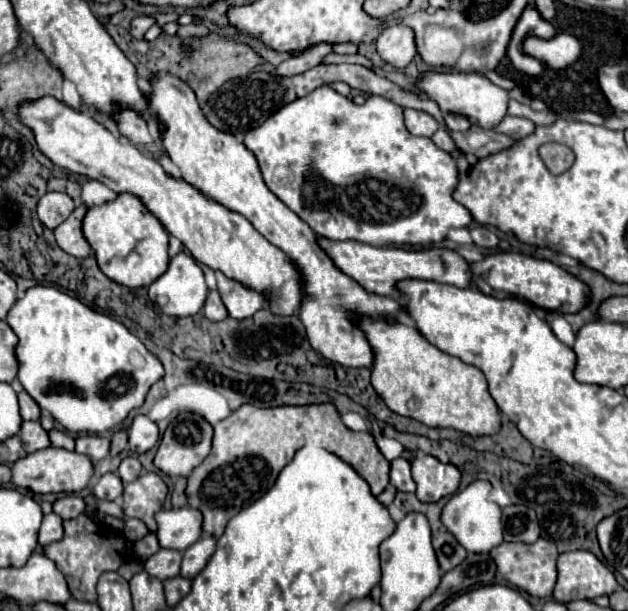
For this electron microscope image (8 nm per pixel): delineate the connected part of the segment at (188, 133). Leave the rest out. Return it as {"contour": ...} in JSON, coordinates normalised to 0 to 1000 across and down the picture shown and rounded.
{"contour":[[[242,123],[239,139],[242,152],[232,152],[232,182],[242,195],[252,198],[258,241],[287,273],[290,293],[366,345],[389,352],[411,381],[417,381],[433,401],[446,404],[462,424],[475,430],[487,480],[478,502],[478,522],[487,535],[497,571],[522,591],[541,594],[548,601],[589,601],[592,571],[580,545],[557,529],[554,516],[557,509],[570,509],[589,519],[627,522],[640,509],[637,496],[621,486],[583,480],[567,460],[529,434],[519,414],[503,401],[503,385],[497,375],[424,306],[401,247],[395,247],[395,241],[389,241],[389,234],[382,234],[373,221],[363,221],[331,201],[315,172],[312,152],[299,142],[299,136],[280,129],[280,123]]]}

